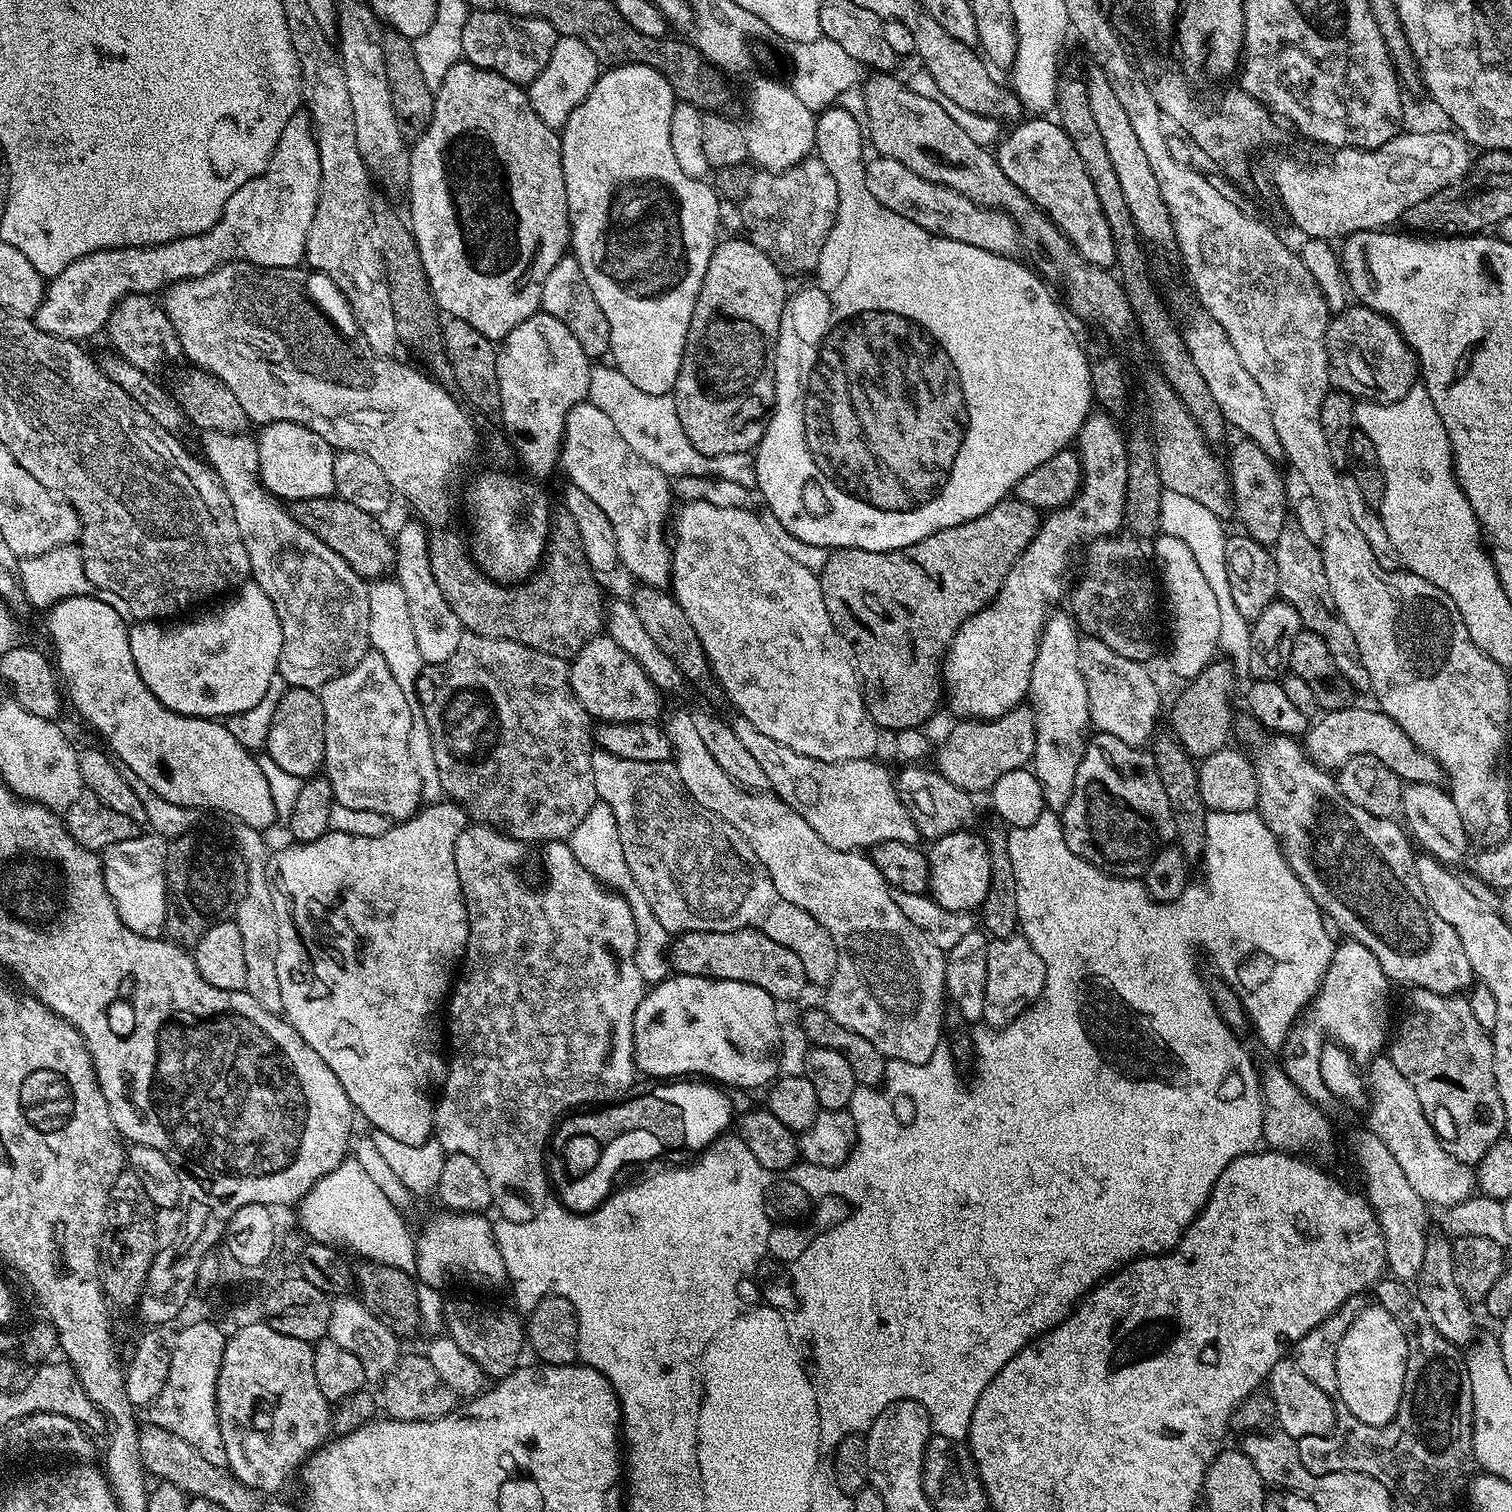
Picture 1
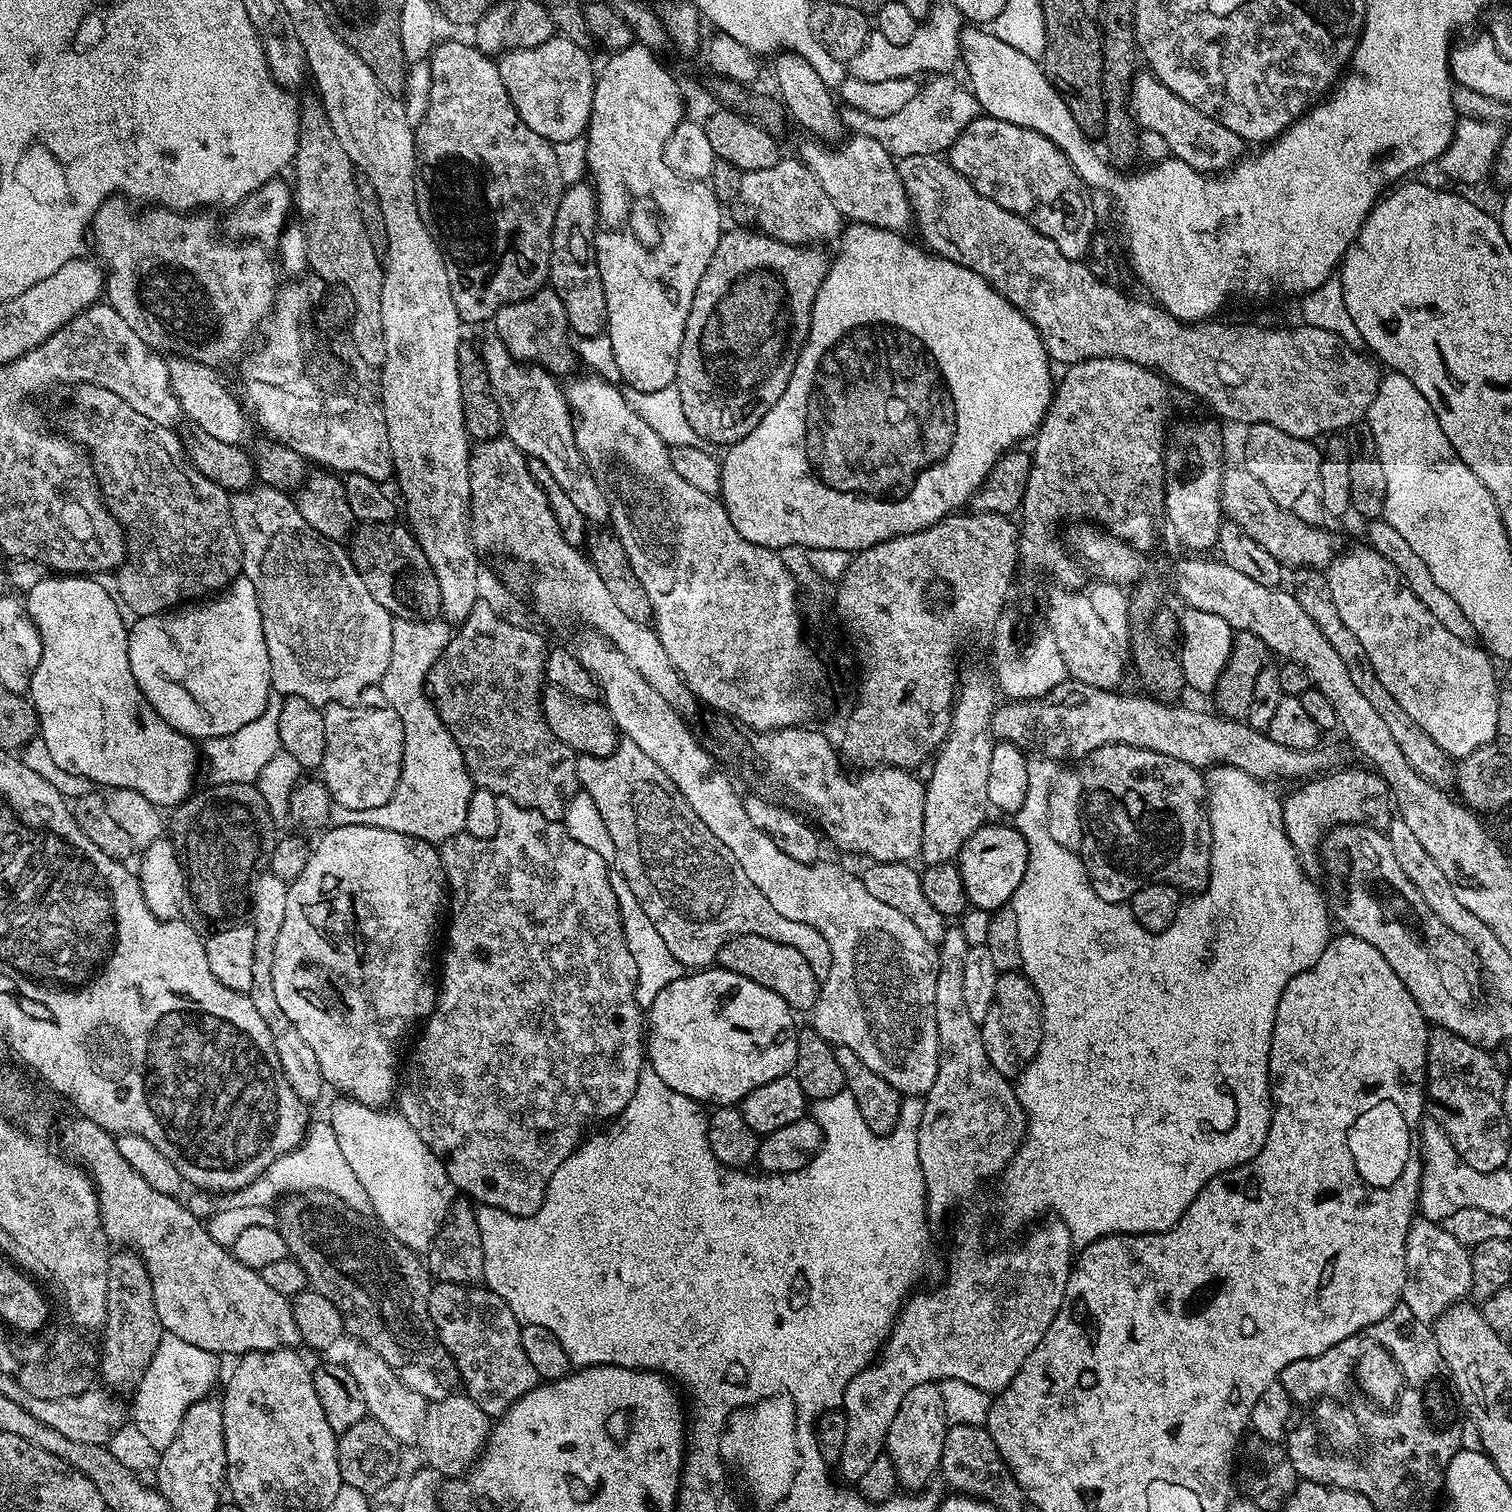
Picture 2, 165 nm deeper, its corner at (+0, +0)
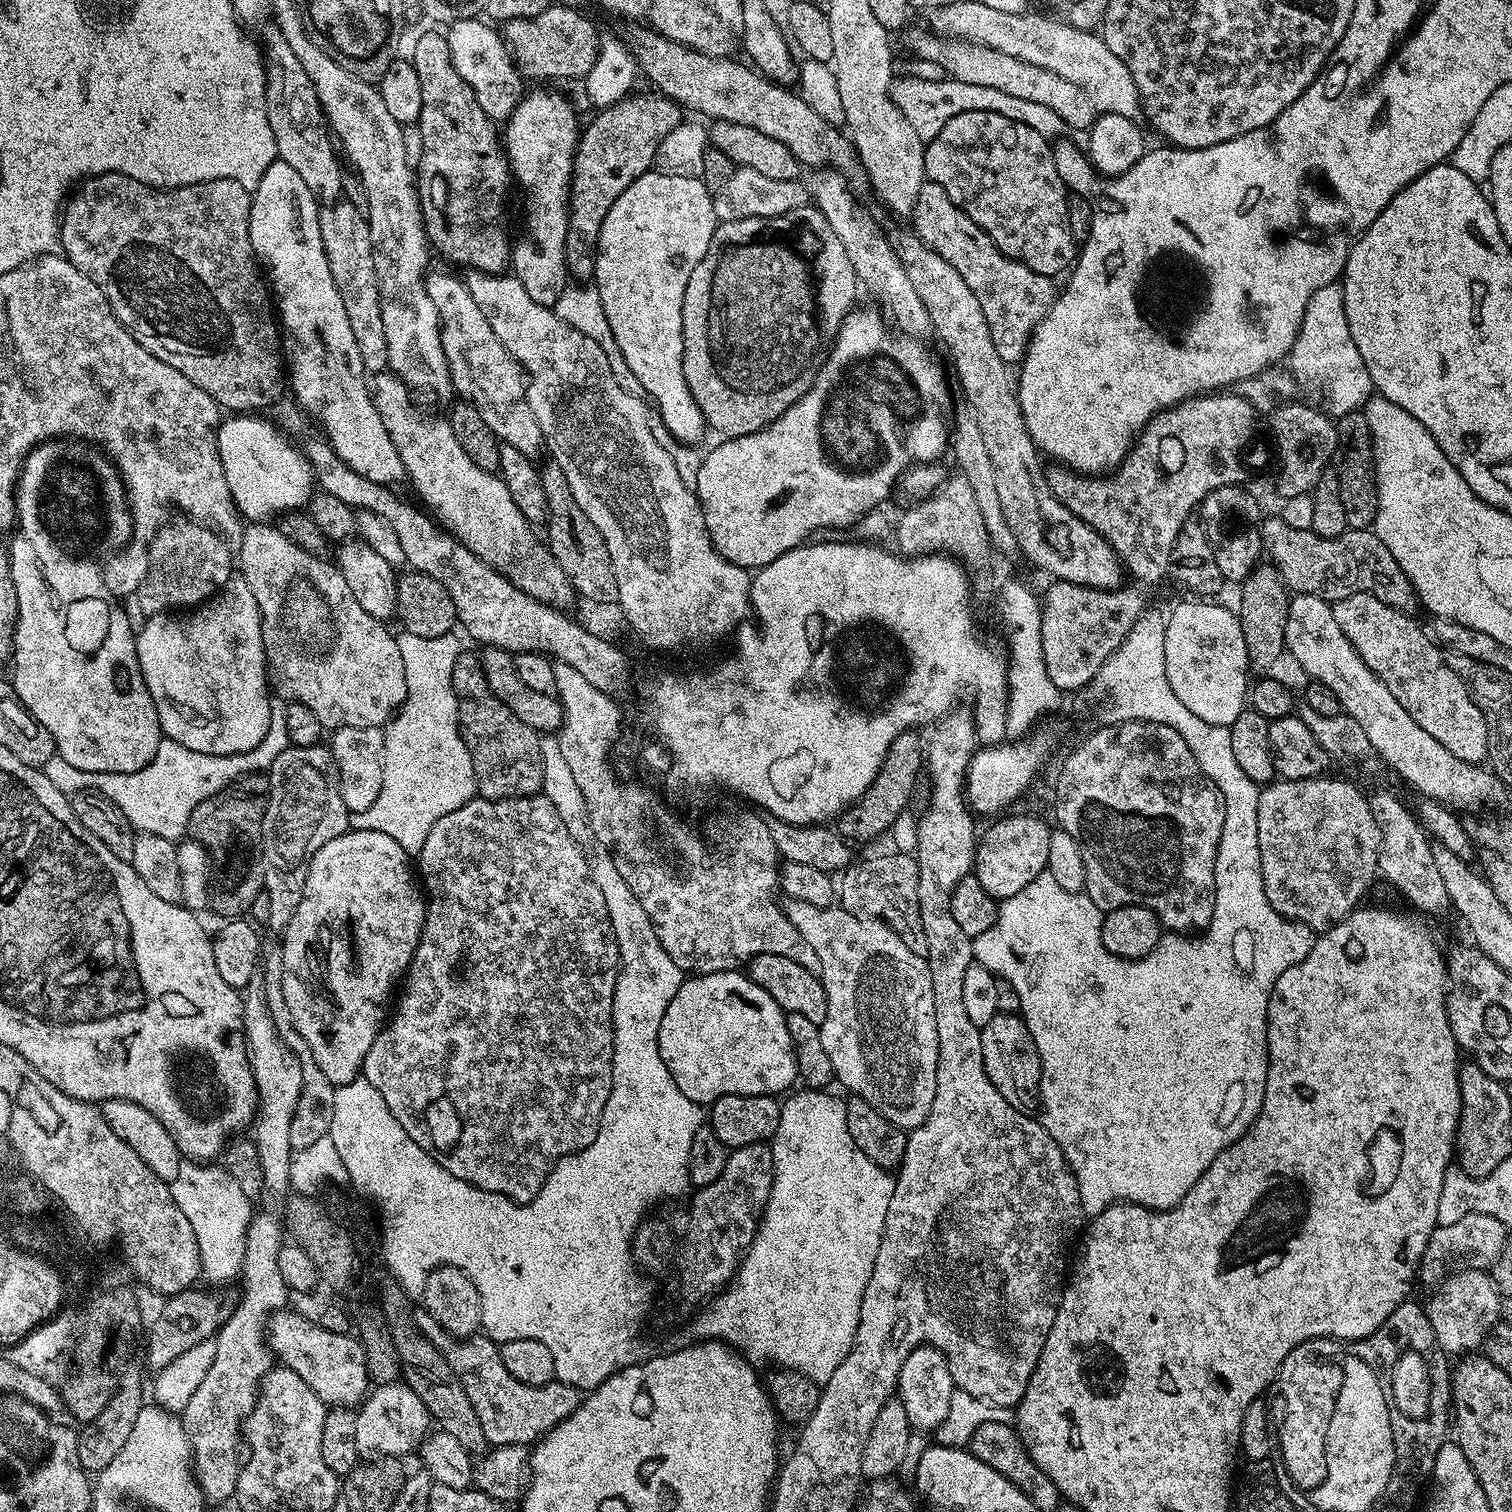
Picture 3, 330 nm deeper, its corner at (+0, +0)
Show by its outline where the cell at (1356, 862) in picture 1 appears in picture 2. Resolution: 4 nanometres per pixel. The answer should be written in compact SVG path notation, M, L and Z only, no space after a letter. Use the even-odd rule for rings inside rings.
M1338 824L1323 833L1318 852L1332 891L1330 912L1335 923L1337 920L1345 933L1370 942L1386 958L1429 1025L1450 1030L1479 1048L1496 1050L1504 1040L1504 1031L1486 995L1476 953L1426 906L1426 898L1402 874L1387 835L1366 824Z

